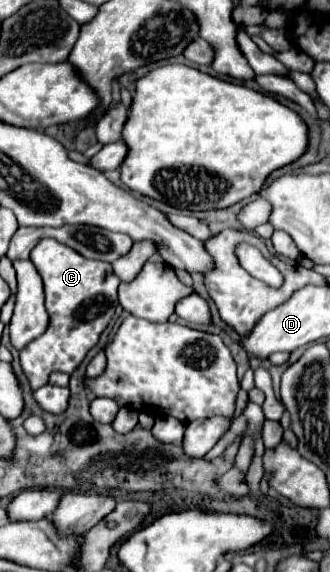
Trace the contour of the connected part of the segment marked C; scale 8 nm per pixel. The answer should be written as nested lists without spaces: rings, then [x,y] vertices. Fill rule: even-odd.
[[[43,239],[31,251],[31,261],[37,267],[43,287],[45,287],[45,307],[49,313],[49,327],[47,331],[33,339],[21,351],[21,367],[31,381],[31,389],[47,385],[49,375],[53,371],[73,373],[79,363],[85,359],[89,349],[99,343],[101,333],[111,323],[115,315],[117,301],[117,275],[105,261],[93,261],[81,257],[71,247],[55,239]]]

